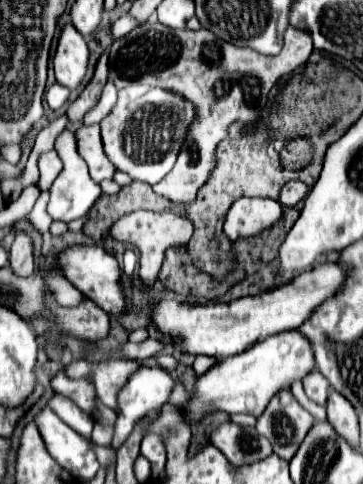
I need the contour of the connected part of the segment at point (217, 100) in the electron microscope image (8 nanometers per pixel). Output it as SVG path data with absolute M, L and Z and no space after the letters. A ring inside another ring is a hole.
M160 22L140 24L124 38L114 40L110 46L110 80L118 90L138 80L142 84L172 90L196 106L196 122L188 128L176 166L166 178L152 186L154 192L172 202L194 202L198 188L206 184L214 168L216 144L226 138L228 126L236 120L254 122L260 108L266 106L268 92L278 78L304 64L313 50L312 38L292 26L288 26L284 34L284 50L278 56L264 56L252 48L232 46L204 28L172 30Z

